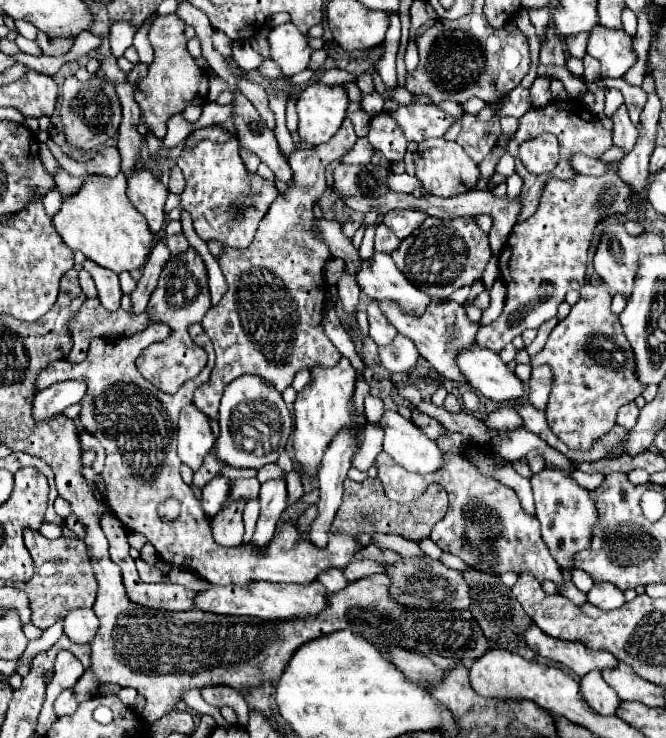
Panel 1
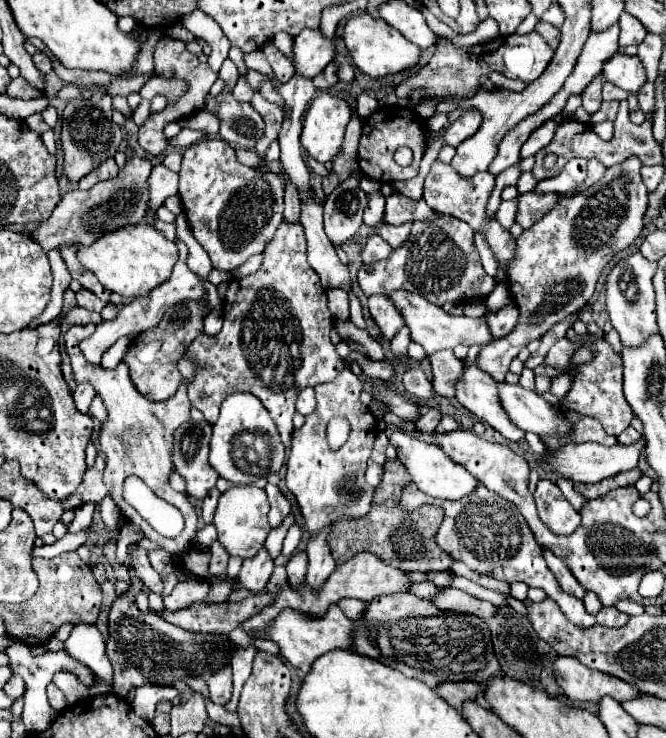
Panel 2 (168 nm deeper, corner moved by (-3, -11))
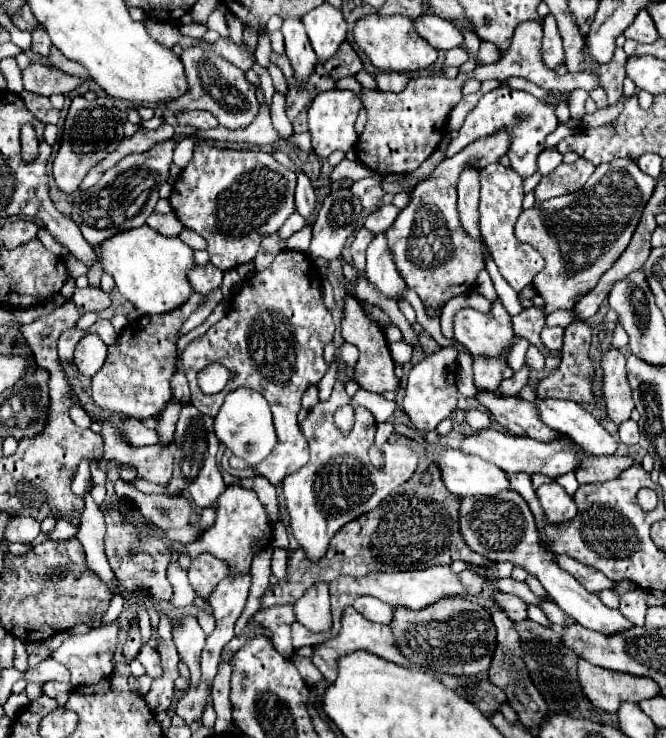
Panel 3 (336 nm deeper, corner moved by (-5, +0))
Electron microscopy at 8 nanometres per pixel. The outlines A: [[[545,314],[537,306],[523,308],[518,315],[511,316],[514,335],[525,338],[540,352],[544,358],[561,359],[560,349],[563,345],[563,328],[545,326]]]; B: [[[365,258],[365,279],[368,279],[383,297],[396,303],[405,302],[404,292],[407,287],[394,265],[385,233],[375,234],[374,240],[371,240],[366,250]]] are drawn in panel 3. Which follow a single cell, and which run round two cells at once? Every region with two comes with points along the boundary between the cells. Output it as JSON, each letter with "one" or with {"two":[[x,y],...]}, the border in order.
{"A":{"two":[[545,326],[540,333],[542,344],[549,350],[559,352]]},"B":"one"}

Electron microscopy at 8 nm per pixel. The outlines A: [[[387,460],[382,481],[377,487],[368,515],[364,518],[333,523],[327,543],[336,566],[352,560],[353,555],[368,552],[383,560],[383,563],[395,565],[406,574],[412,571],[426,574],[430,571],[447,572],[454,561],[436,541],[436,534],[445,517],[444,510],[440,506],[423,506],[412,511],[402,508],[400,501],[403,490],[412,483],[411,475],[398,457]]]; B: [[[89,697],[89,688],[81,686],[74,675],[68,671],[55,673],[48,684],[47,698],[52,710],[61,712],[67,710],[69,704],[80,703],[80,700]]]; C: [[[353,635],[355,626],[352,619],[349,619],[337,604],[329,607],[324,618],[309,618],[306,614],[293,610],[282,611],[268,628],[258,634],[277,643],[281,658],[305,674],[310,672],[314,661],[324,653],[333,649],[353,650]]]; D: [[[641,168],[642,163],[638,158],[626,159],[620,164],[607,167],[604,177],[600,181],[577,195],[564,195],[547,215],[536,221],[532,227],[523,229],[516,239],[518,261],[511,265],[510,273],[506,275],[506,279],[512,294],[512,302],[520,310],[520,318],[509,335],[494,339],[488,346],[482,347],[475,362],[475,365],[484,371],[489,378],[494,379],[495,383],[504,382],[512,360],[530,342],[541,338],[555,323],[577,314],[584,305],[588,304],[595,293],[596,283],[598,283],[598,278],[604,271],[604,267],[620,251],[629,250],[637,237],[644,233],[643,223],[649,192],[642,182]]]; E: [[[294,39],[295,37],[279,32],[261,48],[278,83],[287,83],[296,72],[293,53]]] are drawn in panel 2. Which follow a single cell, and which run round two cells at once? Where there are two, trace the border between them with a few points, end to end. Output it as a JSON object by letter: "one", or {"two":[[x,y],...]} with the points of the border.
{"A":"one","B":{"two":[[51,683],[64,695],[68,704]]},"C":"one","D":"one","E":{"two":[[271,41],[282,53],[293,63]]}}

